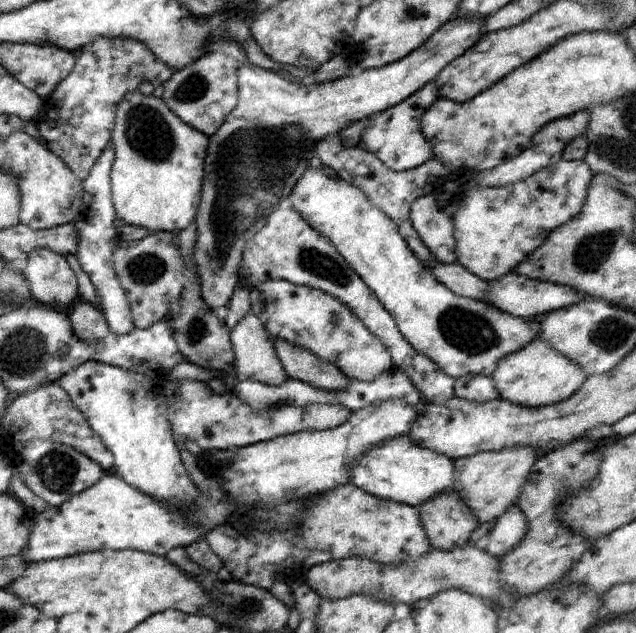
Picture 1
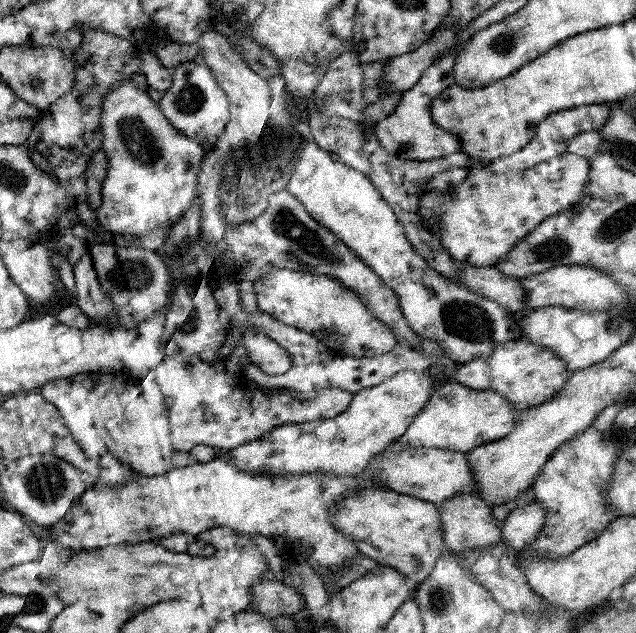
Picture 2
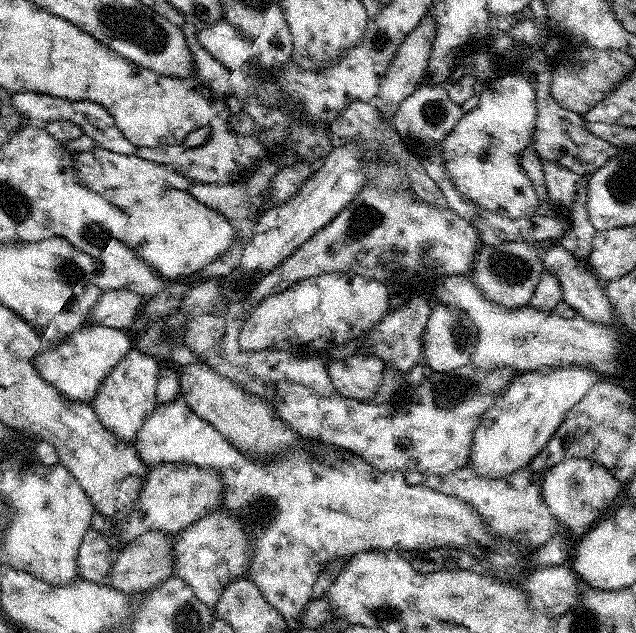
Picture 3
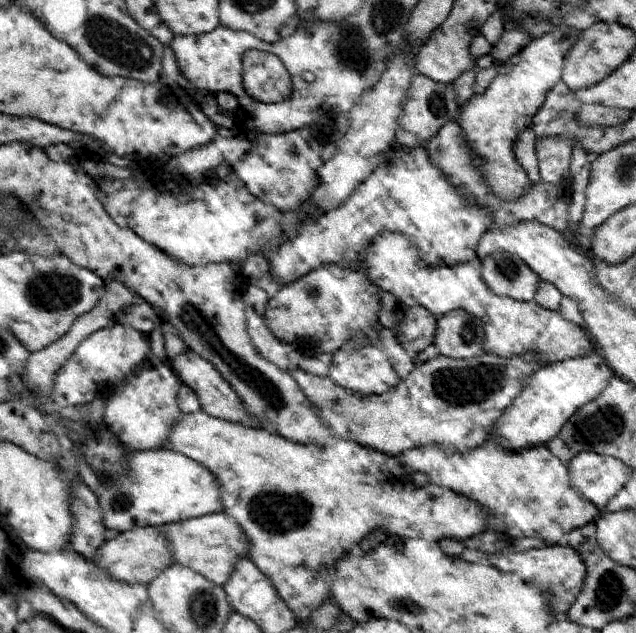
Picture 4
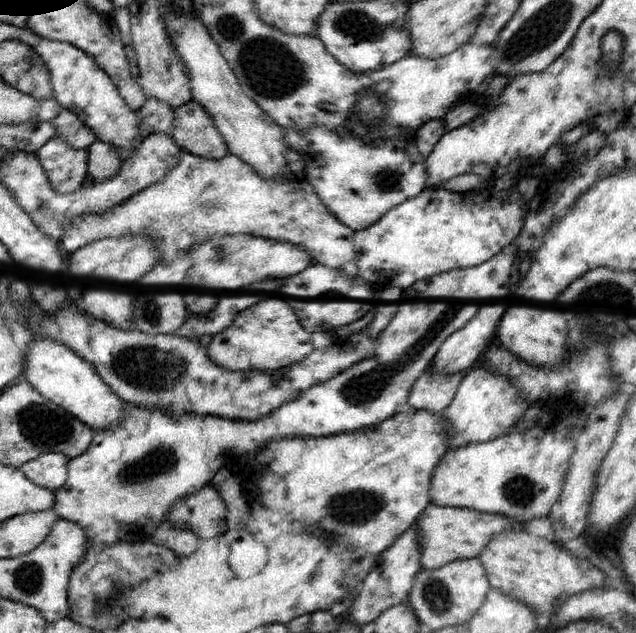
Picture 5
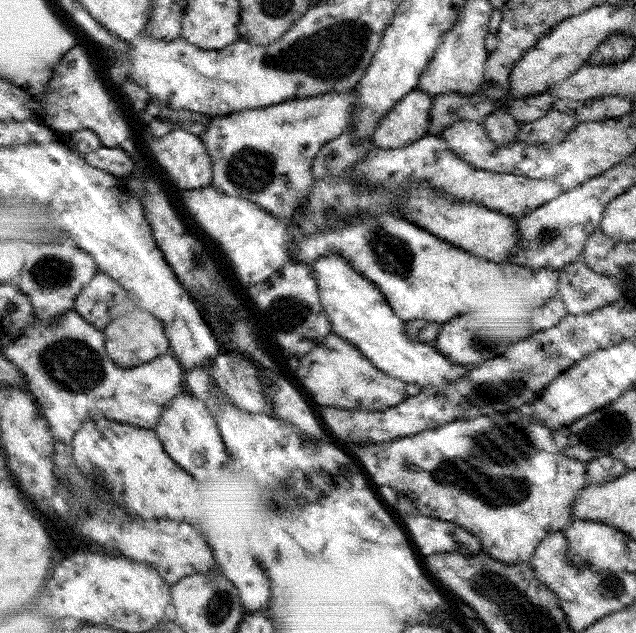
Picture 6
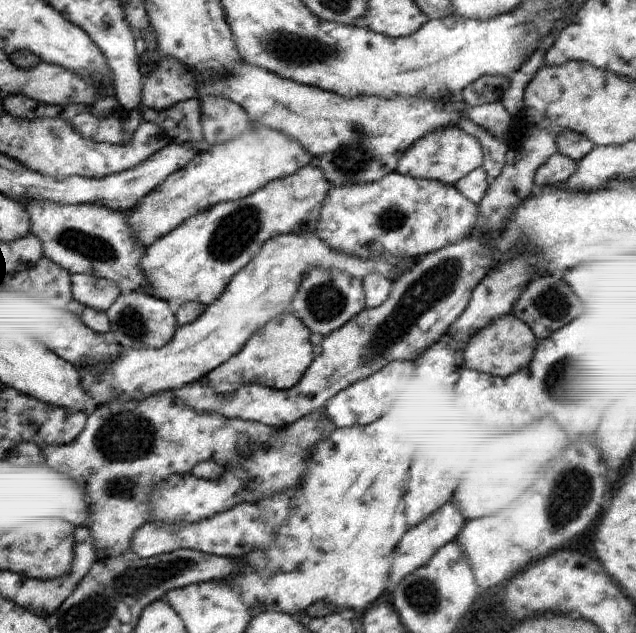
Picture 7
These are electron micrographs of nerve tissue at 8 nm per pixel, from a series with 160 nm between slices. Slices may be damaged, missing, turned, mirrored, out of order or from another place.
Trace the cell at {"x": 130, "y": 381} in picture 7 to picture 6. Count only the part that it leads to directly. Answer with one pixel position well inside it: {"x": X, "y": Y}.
{"x": 357, "y": 314}

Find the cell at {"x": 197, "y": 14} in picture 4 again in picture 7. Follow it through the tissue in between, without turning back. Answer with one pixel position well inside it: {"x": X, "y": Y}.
{"x": 394, "y": 12}

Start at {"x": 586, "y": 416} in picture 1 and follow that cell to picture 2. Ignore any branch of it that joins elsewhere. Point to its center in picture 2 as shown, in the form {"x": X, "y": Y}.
{"x": 458, "y": 419}

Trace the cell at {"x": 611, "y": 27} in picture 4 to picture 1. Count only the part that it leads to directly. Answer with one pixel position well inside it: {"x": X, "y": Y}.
{"x": 42, "y": 67}

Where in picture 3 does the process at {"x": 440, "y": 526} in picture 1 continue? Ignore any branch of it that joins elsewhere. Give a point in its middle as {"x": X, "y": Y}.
{"x": 145, "y": 563}

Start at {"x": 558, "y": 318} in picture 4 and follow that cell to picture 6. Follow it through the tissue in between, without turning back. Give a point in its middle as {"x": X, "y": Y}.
{"x": 423, "y": 280}

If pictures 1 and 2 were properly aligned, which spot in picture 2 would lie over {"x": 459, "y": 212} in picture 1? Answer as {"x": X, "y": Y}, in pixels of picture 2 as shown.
{"x": 464, "y": 202}

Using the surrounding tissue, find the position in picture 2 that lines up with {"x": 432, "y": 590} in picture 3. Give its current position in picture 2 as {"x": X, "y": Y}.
{"x": 182, "y": 572}

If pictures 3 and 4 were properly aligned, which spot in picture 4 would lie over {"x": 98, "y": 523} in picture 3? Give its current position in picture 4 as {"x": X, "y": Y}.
{"x": 105, "y": 501}

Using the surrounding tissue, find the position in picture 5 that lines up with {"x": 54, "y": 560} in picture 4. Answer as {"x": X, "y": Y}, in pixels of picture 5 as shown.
{"x": 584, "y": 558}

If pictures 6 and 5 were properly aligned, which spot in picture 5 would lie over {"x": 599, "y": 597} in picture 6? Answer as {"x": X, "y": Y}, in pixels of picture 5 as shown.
{"x": 34, "y": 582}

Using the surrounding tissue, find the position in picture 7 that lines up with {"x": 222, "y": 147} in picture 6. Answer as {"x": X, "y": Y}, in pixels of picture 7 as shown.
{"x": 395, "y": 134}

